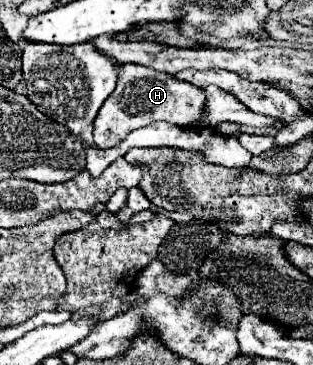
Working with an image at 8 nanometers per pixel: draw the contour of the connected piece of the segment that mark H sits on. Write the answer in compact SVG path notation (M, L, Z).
M123 64L115 92L103 102L95 118L95 130L93 130L95 146L113 148L131 130L149 126L151 122L157 120L165 120L177 126L191 126L191 122L201 118L203 102L205 102L205 92L193 84L181 82L175 76L161 74L153 68L145 68L139 64Z

